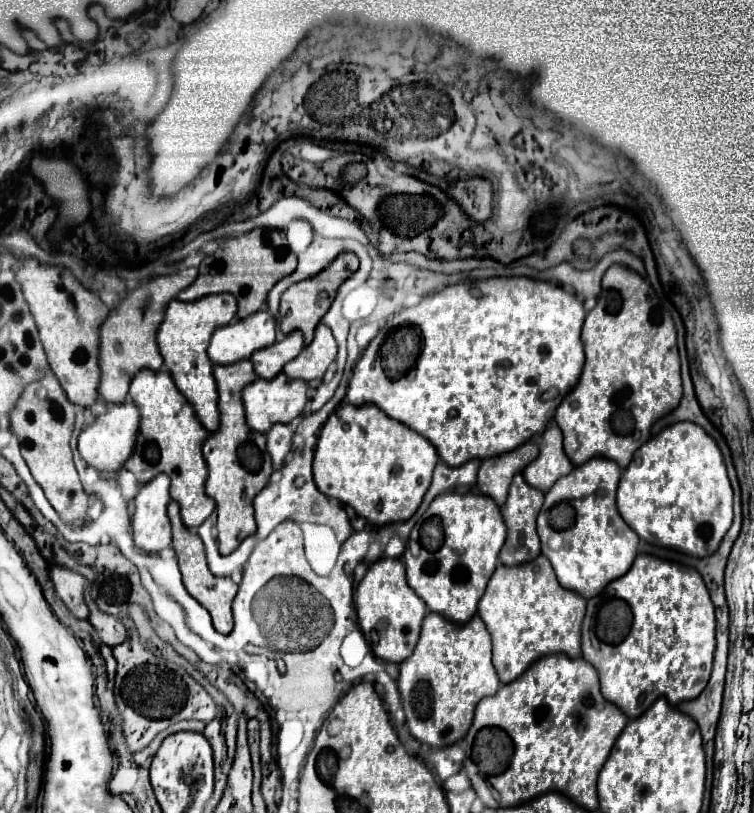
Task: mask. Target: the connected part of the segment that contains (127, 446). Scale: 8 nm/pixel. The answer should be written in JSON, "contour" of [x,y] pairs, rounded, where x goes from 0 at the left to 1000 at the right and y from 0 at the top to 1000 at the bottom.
{"contour":[[[168,493],[163,498],[142,498],[142,508],[131,510],[121,525],[113,525],[105,535],[105,557],[115,572],[137,582],[155,582],[163,577],[163,569],[174,565],[179,555],[184,530],[184,503]]]}

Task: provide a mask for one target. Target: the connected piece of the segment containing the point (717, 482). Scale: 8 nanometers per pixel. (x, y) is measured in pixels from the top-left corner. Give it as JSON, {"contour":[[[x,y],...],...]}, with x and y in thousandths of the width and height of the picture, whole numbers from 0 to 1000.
{"contour":[[[914,518],[885,525],[845,552],[840,567],[826,579],[818,604],[818,626],[826,641],[863,670],[898,675],[927,688],[946,683],[972,643],[972,601],[951,545],[927,523]]]}

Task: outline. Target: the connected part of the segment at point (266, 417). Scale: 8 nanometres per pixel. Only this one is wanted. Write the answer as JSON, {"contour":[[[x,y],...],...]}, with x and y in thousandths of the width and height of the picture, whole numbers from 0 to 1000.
{"contour":[[[378,459],[367,461],[359,469],[338,466],[322,478],[322,498],[328,510],[328,523],[338,528],[341,533],[354,533],[359,523],[365,520],[386,520],[391,513],[397,513],[407,496],[407,476],[402,469],[383,469]]]}

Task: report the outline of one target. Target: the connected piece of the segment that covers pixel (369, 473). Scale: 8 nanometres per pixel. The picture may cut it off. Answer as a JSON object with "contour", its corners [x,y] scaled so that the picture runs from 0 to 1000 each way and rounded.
{"contour":[[[455,496],[428,523],[423,535],[423,547],[418,552],[415,584],[426,606],[434,611],[444,611],[458,621],[466,621],[476,636],[481,636],[492,648],[508,648],[527,641],[540,641],[558,621],[561,609],[569,601],[572,582],[582,567],[580,552],[561,540],[556,533],[521,518],[497,498],[471,501],[466,496]]]}

